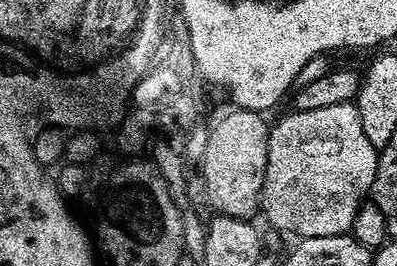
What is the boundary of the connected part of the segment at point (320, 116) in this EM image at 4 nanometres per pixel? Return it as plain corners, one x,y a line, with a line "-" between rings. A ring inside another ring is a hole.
355,102
330,105
327,109
293,110
291,114
271,124
268,164
259,210
278,230
289,231
300,239
349,234
358,209
369,198
374,185
378,149
370,145
362,129
362,117

